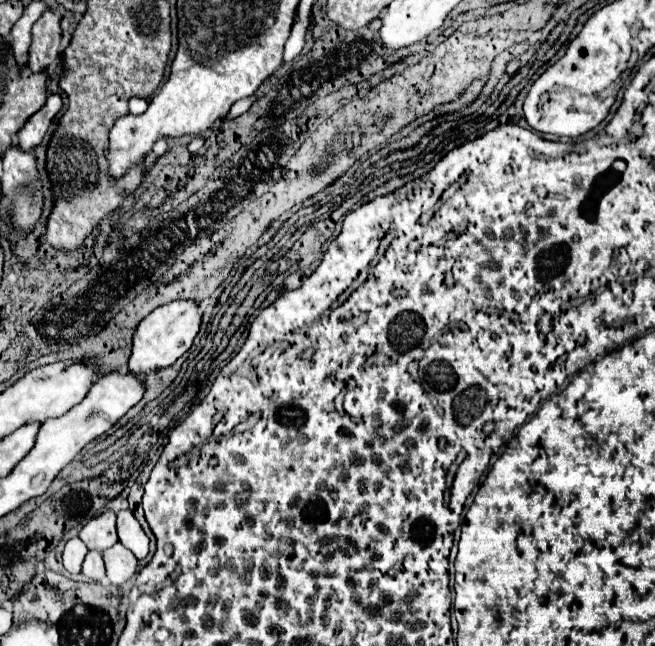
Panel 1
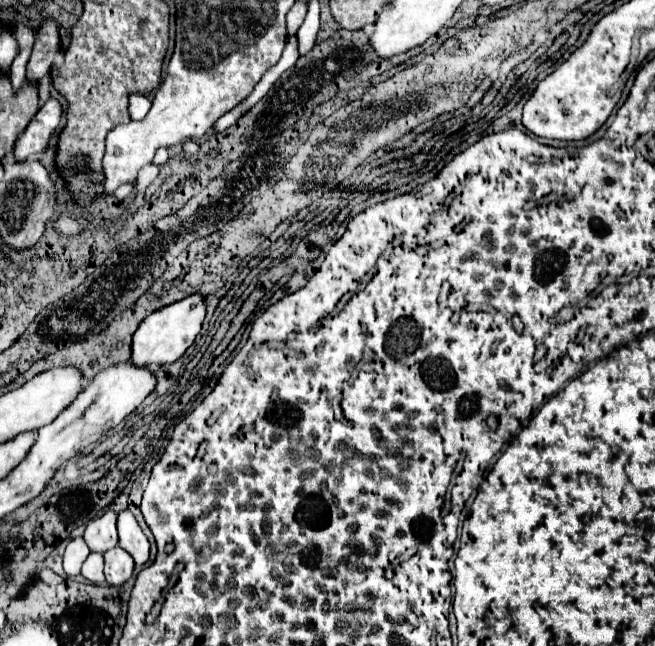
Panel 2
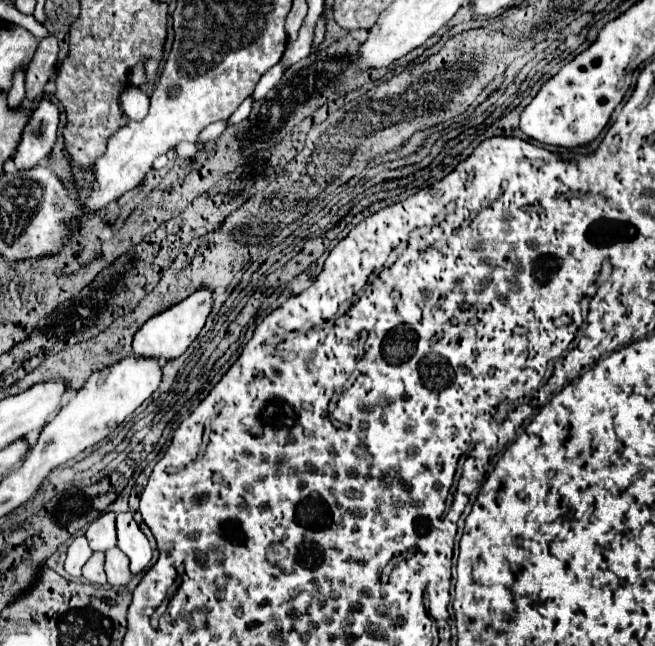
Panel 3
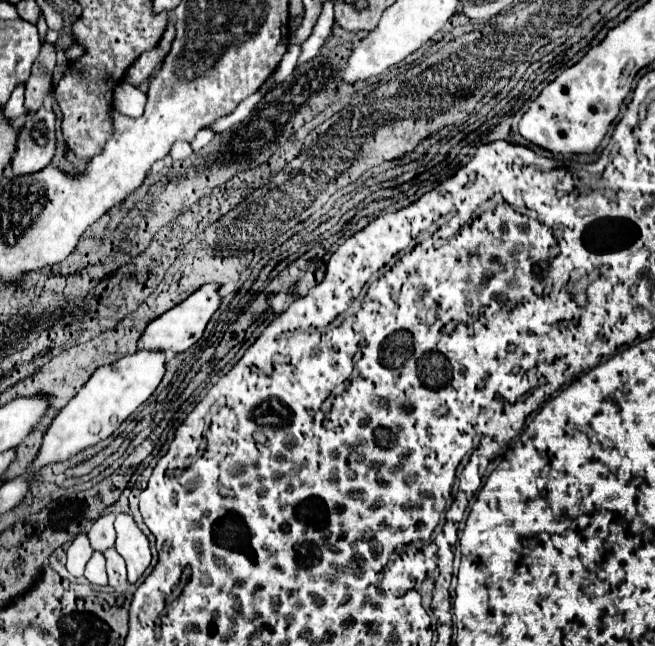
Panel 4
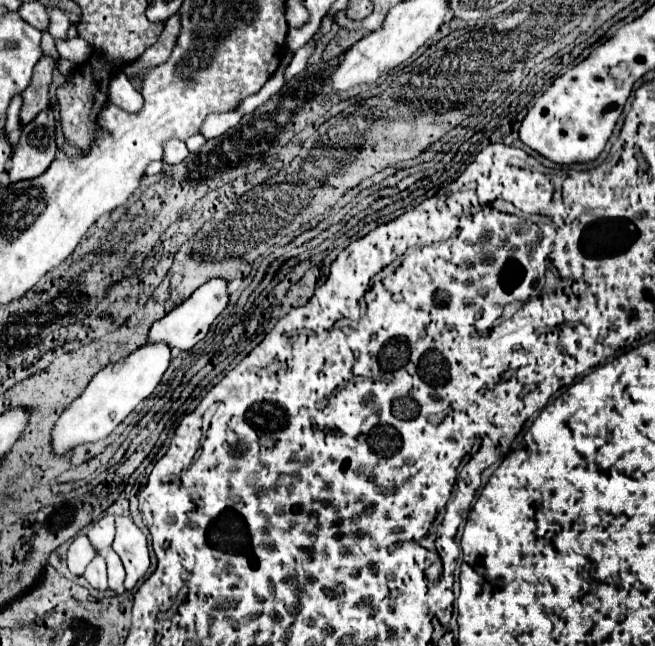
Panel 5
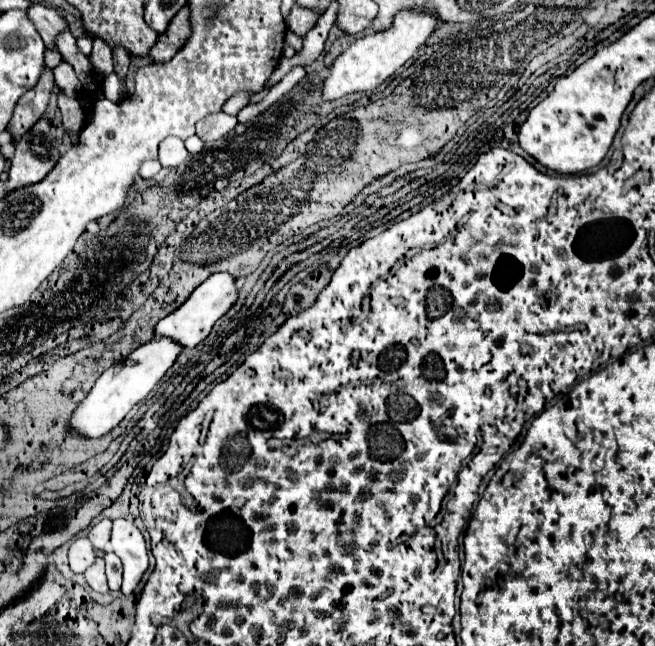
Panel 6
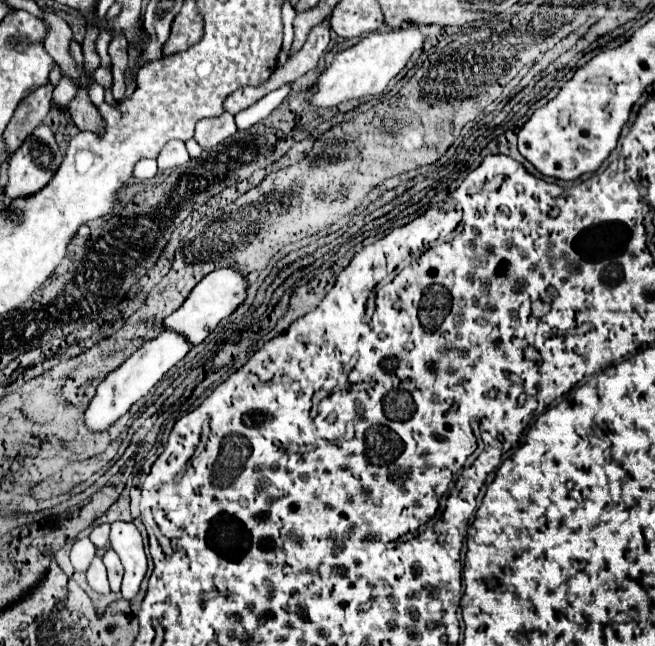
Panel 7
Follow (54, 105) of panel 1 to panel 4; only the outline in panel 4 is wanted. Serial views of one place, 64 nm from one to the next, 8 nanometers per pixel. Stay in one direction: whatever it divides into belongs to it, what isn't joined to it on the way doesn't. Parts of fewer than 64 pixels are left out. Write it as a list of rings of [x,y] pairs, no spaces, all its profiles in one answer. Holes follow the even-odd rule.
[[[40,108],[24,124],[24,128],[20,130],[16,156],[12,158],[14,174],[32,174],[50,164],[56,150],[54,124],[56,114],[46,108]]]

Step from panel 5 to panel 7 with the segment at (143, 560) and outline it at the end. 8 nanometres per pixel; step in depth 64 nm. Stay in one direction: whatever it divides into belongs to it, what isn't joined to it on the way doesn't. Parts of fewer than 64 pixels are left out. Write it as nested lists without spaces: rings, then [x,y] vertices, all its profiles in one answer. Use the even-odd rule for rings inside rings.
[[[114,522],[110,532],[110,546],[120,556],[124,566],[122,598],[132,600],[138,594],[140,582],[148,570],[142,536],[132,522]]]

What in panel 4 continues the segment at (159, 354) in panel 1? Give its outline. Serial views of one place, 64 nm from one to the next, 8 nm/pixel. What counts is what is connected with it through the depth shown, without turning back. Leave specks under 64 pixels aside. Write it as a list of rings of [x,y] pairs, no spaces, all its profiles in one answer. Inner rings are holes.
[[[204,284],[202,288],[198,288],[194,294],[190,294],[184,302],[180,302],[178,306],[174,306],[172,310],[164,312],[162,316],[158,316],[156,320],[152,320],[146,330],[142,332],[140,340],[138,340],[138,348],[140,350],[160,350],[160,352],[174,352],[180,354],[184,350],[188,350],[204,332],[208,320],[212,318],[212,314],[218,310],[220,306],[220,296],[218,296],[218,286],[216,284]]]

